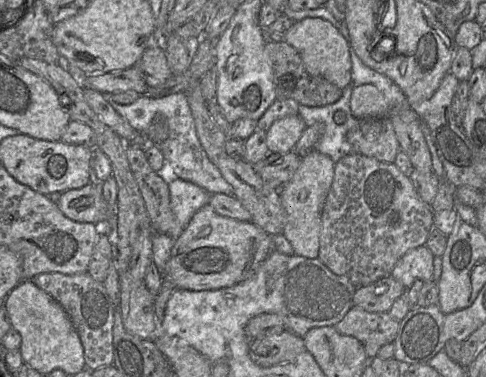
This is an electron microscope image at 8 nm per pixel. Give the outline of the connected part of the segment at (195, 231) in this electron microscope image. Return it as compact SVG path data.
M208 203L195 213L175 240L163 279L184 290L231 287L249 279L274 250L272 236L253 222L223 217Z

